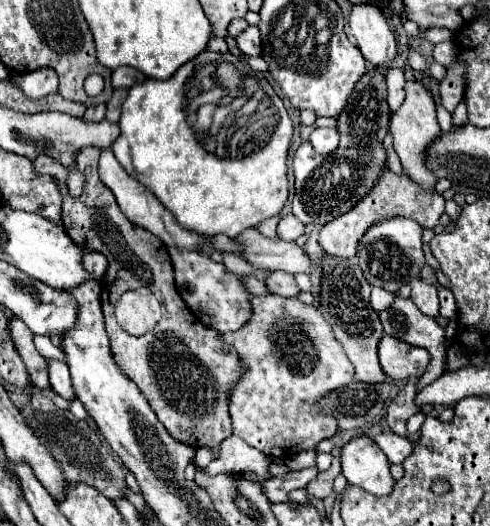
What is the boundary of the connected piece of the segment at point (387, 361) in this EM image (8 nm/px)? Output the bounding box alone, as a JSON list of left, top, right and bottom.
[379,334,429,380]

